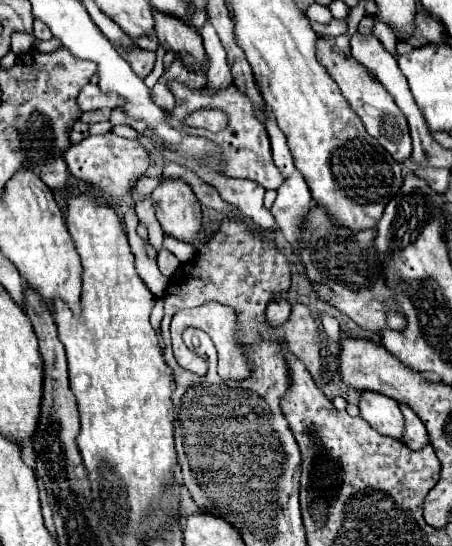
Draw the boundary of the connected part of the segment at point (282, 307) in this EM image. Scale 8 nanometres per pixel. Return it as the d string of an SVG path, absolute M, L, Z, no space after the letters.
M284 291L284 295L280 295L268 303L266 317L272 325L280 325L280 323L288 321L290 311L292 311L292 307L288 303L288 291Z

